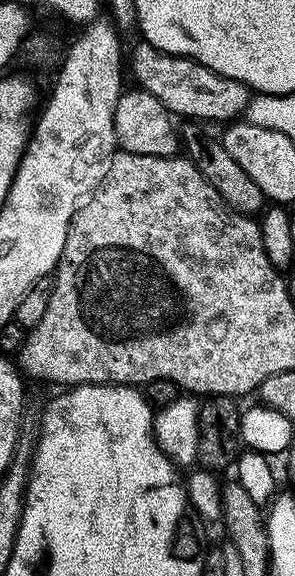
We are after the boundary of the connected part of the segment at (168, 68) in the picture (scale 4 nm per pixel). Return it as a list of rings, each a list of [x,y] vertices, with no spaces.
[[[145,43],[138,45],[132,57],[135,82],[160,99],[173,116],[216,119],[228,123],[247,110],[252,91],[244,83],[218,75],[195,59],[166,54]]]

